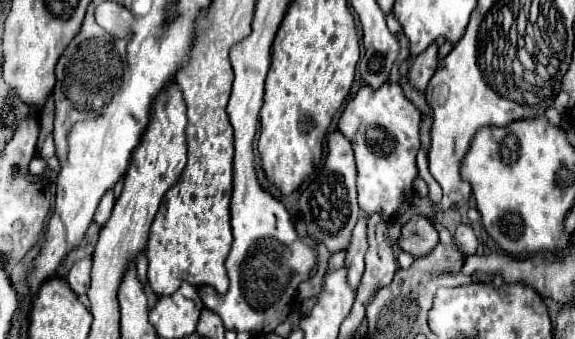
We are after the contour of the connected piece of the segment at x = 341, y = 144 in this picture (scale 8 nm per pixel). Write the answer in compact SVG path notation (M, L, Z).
M332 132L328 136L328 156L324 162L324 170L340 176L342 180L356 180L356 164L350 142L342 138L342 134Z

